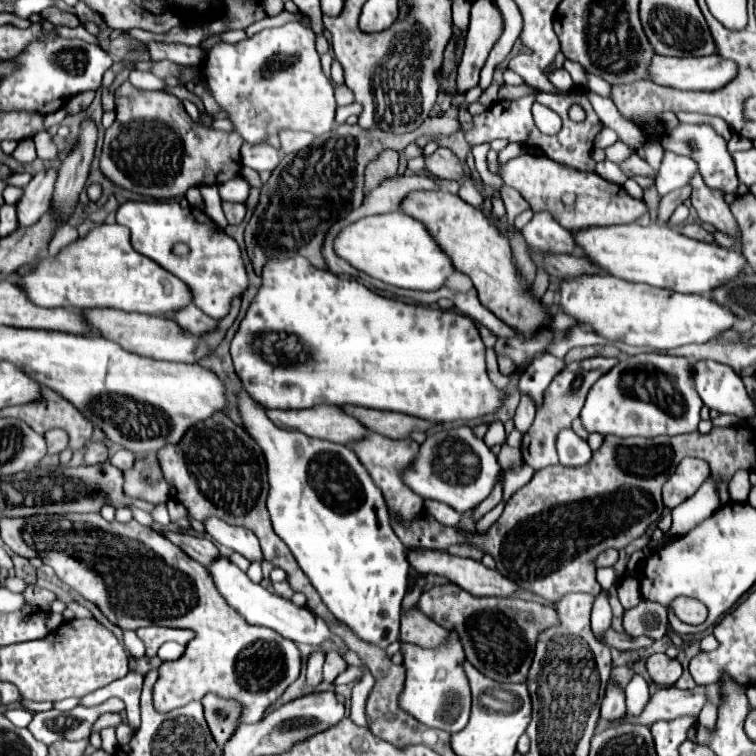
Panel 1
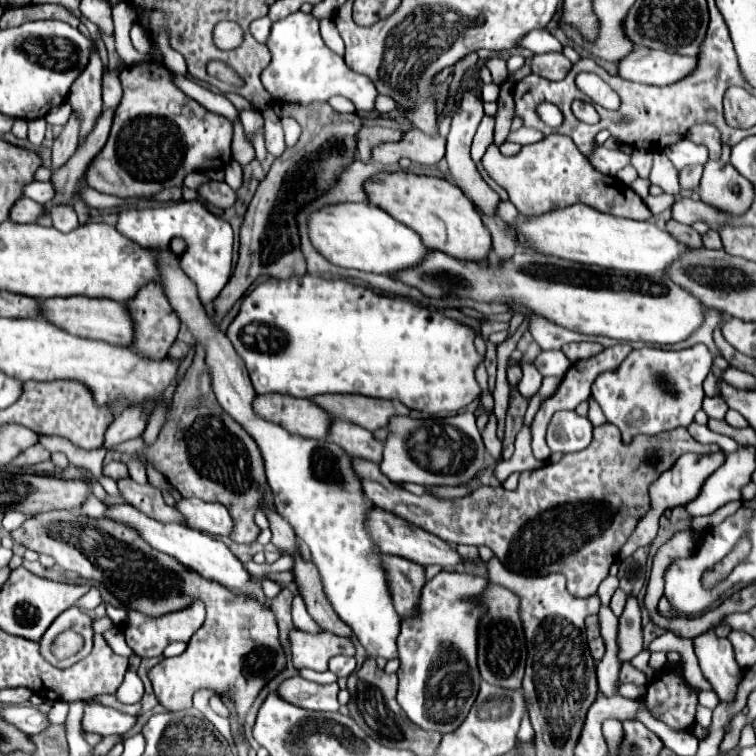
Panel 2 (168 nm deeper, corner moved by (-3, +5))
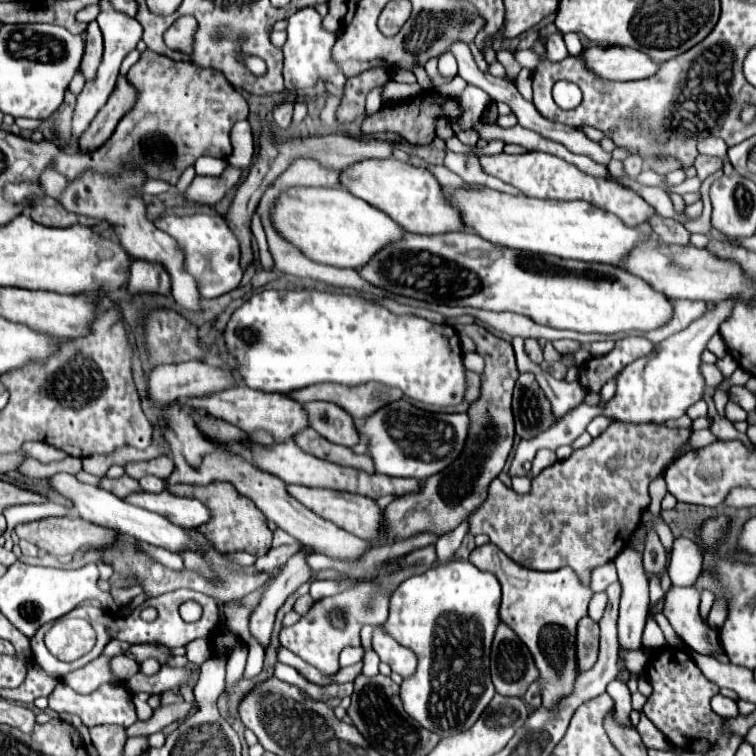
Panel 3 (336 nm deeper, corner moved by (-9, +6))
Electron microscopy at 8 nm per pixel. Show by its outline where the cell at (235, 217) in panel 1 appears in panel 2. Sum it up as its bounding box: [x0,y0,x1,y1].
[199,181,237,209]

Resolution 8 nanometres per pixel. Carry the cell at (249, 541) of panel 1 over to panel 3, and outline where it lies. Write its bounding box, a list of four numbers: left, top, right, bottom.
[127,490,211,530]

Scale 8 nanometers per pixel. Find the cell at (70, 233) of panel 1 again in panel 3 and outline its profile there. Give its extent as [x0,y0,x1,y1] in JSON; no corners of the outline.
[41,166,67,198]

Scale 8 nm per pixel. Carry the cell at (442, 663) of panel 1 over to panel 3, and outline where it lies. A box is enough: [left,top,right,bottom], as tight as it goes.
[383,560,501,738]

